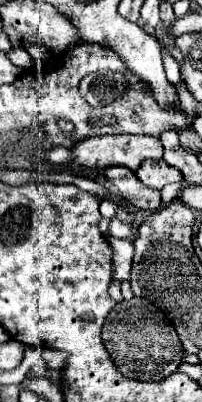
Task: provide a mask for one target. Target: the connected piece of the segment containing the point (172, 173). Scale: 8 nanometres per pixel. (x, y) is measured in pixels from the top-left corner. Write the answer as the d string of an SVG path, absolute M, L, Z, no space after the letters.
M146 159L142 166L136 170L136 176L140 178L140 182L144 182L146 186L152 186L154 190L162 190L170 182L182 182L184 180L182 172L174 166L170 166L164 159Z

